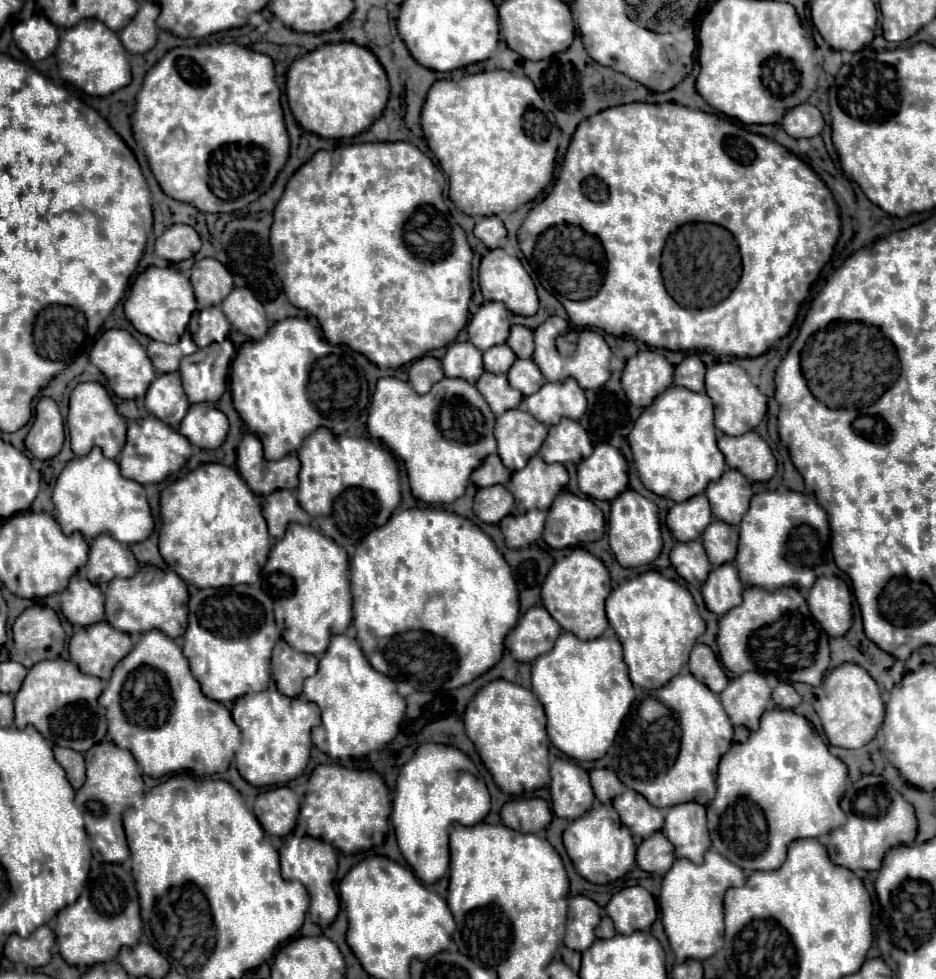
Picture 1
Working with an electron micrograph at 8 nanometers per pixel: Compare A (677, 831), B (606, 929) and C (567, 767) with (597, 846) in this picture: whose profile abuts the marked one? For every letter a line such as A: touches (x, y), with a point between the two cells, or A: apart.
A: apart
B: apart
C: touches (581, 815)

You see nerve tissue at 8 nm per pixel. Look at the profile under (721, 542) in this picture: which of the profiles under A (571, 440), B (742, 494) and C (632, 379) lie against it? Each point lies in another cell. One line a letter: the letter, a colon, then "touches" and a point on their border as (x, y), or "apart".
A: apart
B: touches (725, 522)
C: apart

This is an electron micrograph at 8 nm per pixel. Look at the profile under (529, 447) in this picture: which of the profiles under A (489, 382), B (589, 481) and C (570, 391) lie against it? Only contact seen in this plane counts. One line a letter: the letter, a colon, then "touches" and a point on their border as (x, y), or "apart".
A: touches (508, 410)
B: apart
C: touches (533, 417)

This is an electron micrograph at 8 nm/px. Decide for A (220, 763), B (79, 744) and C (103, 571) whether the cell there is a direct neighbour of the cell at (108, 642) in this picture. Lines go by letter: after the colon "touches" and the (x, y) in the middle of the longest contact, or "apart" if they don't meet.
A: touches (120, 659)
B: touches (86, 674)
C: apart

